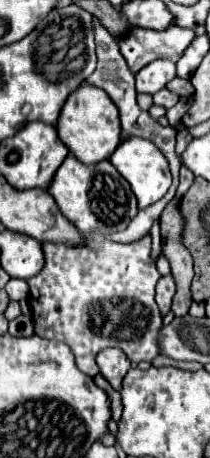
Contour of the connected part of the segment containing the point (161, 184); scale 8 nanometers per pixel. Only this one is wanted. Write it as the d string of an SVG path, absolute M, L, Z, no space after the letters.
M126 138L126 140L122 140L116 148L116 152L112 152L108 160L128 180L128 184L132 186L132 192L138 198L140 208L146 208L146 206L158 202L168 192L168 188L172 184L170 168L168 168L168 162L166 162L164 154L158 150L156 144L152 144L144 138Z

